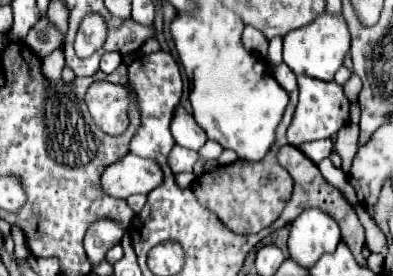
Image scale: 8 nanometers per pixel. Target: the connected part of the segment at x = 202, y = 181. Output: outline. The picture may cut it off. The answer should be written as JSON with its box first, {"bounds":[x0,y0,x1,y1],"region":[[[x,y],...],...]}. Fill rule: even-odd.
{"bounds":[192,64,298,234],"region":[[[286,64],[276,66],[274,78],[286,90],[286,94],[290,96],[290,102],[280,120],[280,126],[276,128],[276,140],[270,152],[264,156],[264,160],[258,160],[258,162],[236,160],[228,166],[218,166],[210,172],[204,172],[196,176],[196,180],[192,182],[192,192],[196,200],[200,200],[204,208],[214,212],[220,218],[220,222],[236,234],[256,234],[268,228],[280,216],[280,212],[284,210],[292,194],[292,178],[288,176],[288,172],[284,172],[280,164],[276,164],[276,152],[286,144],[286,128],[292,122],[294,108],[298,102],[298,82],[296,82],[296,74]]]}

